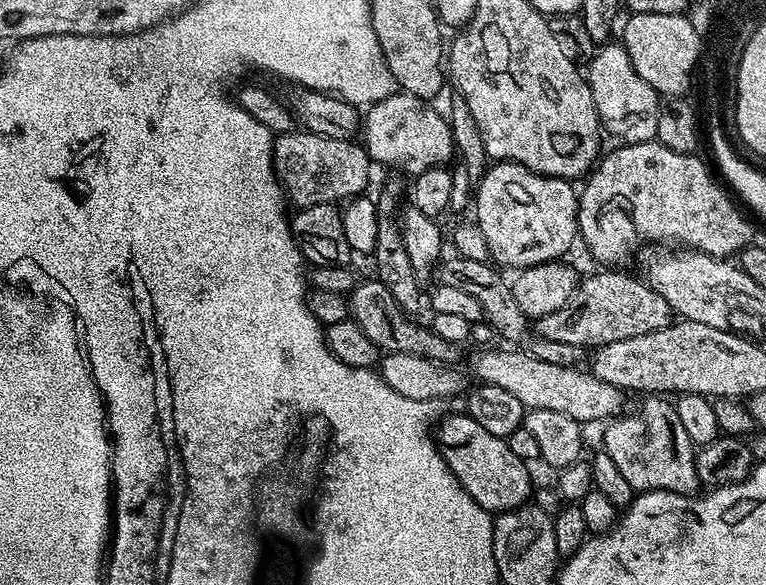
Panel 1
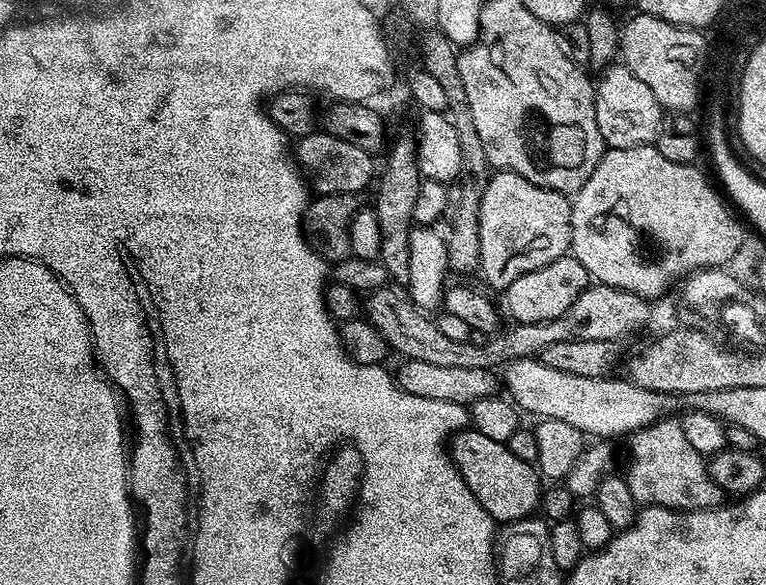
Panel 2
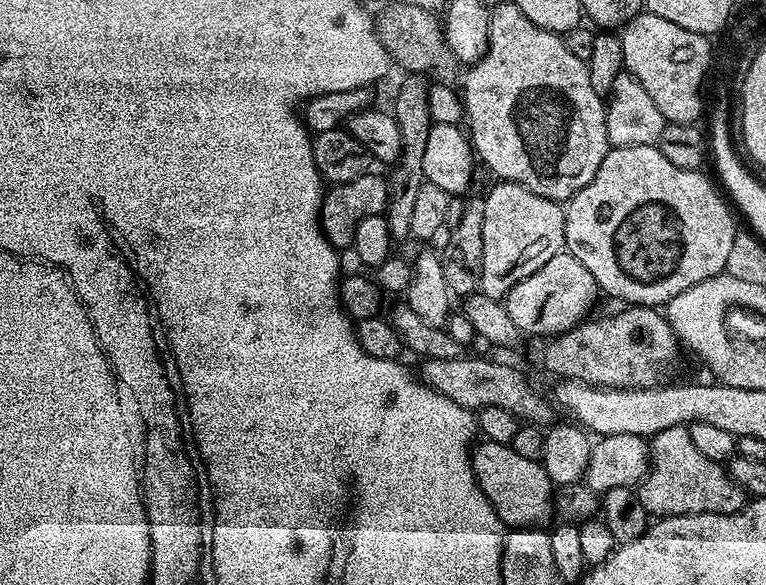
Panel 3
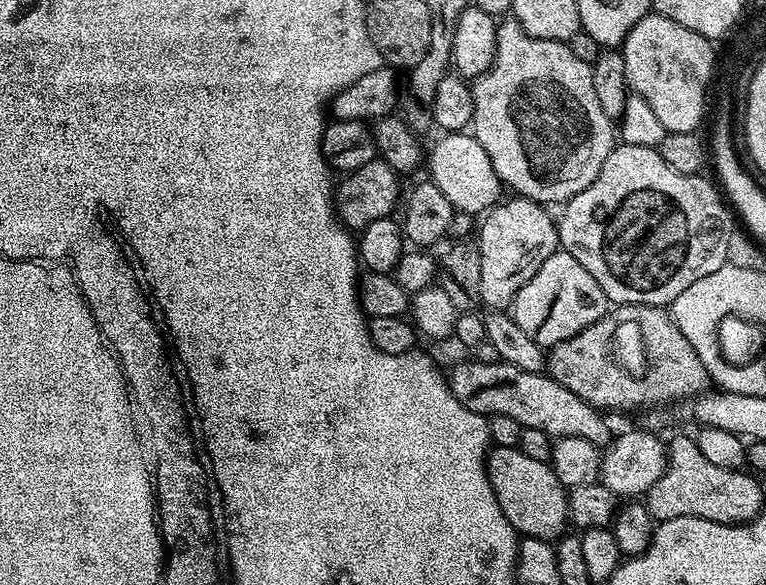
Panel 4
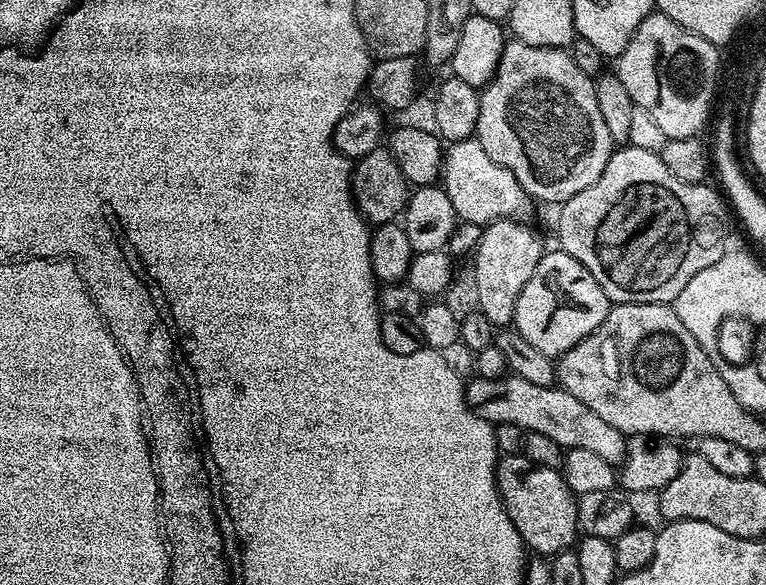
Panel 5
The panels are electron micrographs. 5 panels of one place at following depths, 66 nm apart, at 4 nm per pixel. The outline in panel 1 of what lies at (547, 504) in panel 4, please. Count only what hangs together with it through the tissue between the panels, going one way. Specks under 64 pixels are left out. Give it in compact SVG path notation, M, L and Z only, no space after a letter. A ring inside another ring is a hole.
M467 414L448 416L434 428L436 451L452 472L464 492L489 514L523 508L533 495L534 482L528 477L525 461L514 458L507 439L494 437L482 430Z

